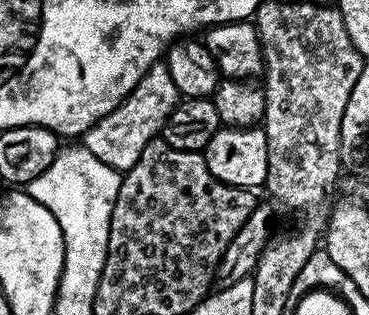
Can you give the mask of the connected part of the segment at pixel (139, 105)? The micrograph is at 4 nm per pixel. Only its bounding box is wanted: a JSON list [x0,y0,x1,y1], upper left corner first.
[81,63,181,173]

